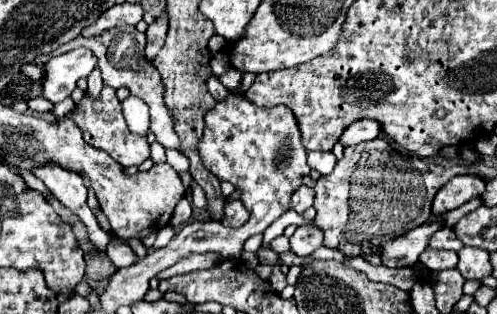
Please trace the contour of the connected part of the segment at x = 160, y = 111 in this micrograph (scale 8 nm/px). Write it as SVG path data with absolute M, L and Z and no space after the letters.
M118 26L118 28L112 28L112 30L108 30L108 32L100 34L100 36L94 36L94 38L78 36L72 42L60 46L60 48L57 48L54 52L50 52L50 54L46 54L46 56L36 58L31 63L43 66L50 58L68 52L72 48L78 48L78 46L84 46L84 48L92 50L92 54L98 58L98 68L102 70L102 78L104 78L106 86L112 86L112 84L126 86L132 96L142 98L150 106L150 116L152 116L150 130L154 132L156 140L164 148L180 150L180 138L178 138L178 134L174 130L174 114L172 114L172 110L168 110L168 106L164 106L164 86L162 86L160 72L152 66L152 60L144 58L146 34L138 32L134 26Z

